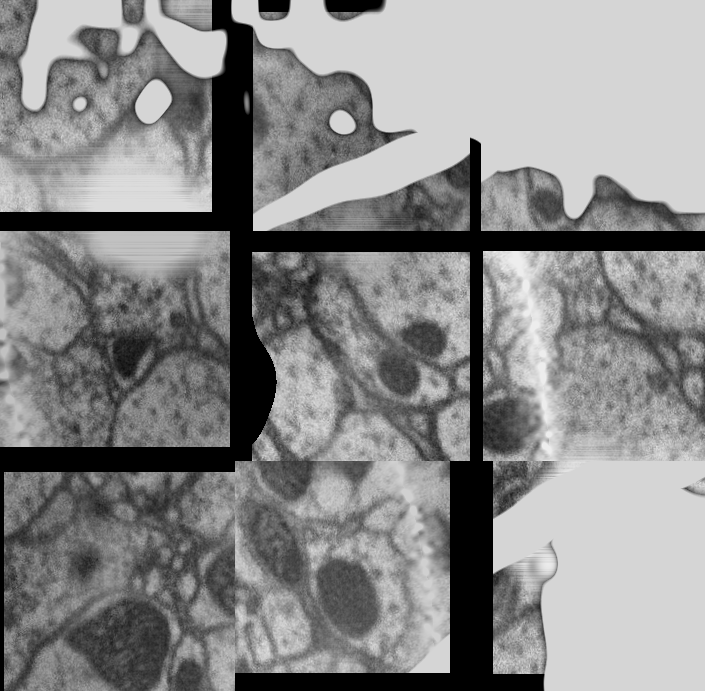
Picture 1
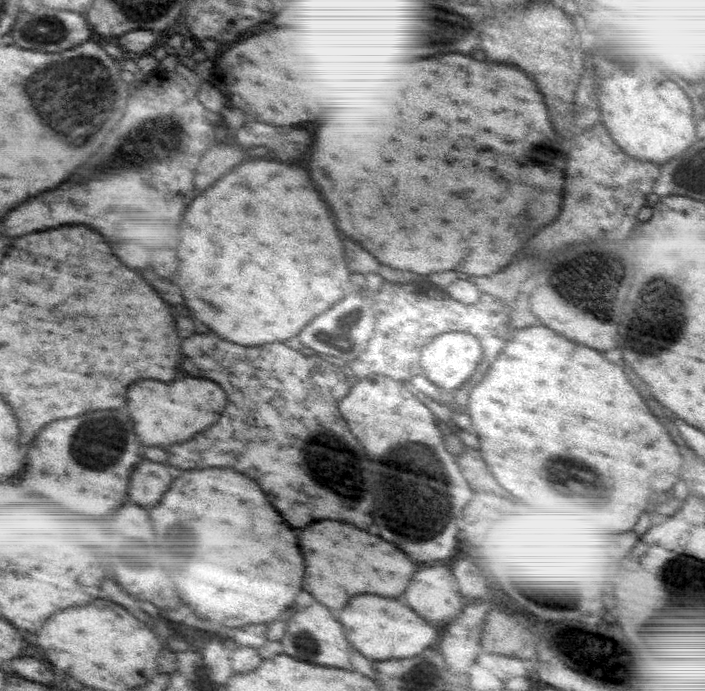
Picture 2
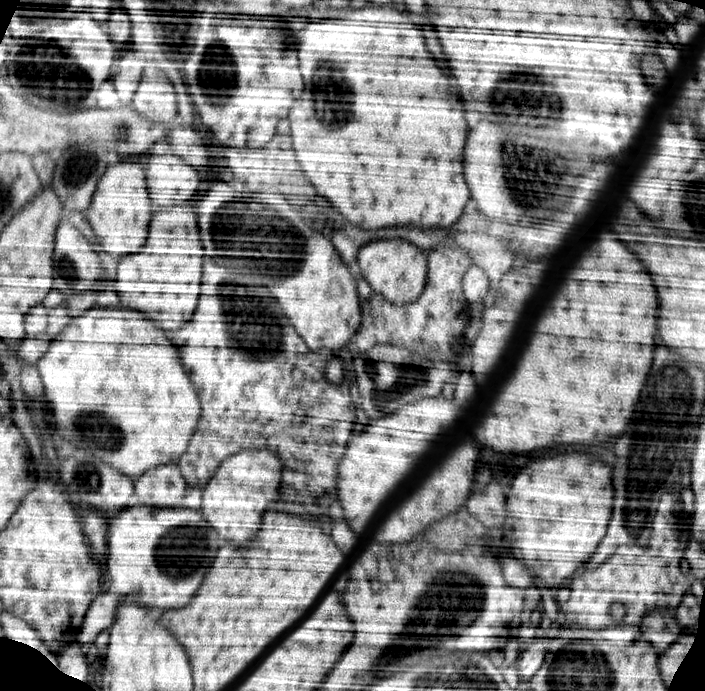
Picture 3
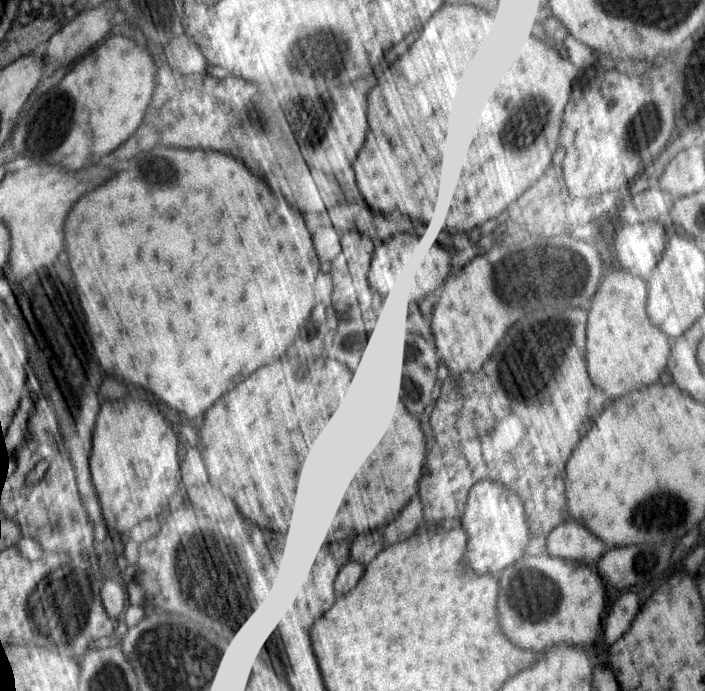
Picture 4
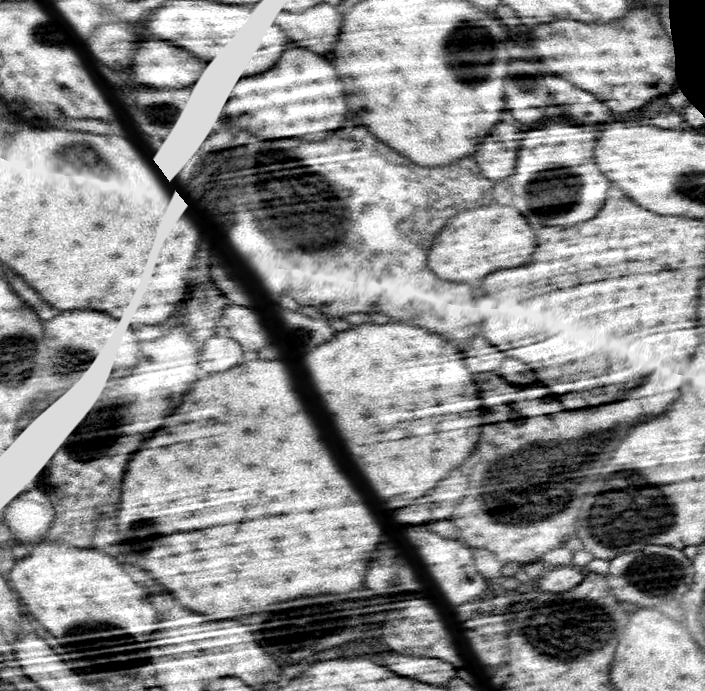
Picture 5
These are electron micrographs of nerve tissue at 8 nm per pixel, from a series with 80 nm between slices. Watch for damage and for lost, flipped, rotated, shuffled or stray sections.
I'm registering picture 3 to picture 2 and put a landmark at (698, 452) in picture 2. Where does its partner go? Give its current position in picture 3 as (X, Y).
(409, 0)

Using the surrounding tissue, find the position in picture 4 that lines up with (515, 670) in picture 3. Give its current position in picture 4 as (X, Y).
(125, 613)

